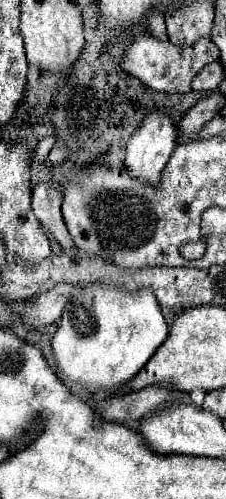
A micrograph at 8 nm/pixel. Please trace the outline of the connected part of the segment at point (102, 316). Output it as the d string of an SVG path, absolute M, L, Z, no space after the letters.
M96 284L94 302L70 304L70 312L62 314L52 348L60 374L70 388L82 394L112 394L140 372L166 336L168 324L162 320L160 304L152 290L130 292Z

